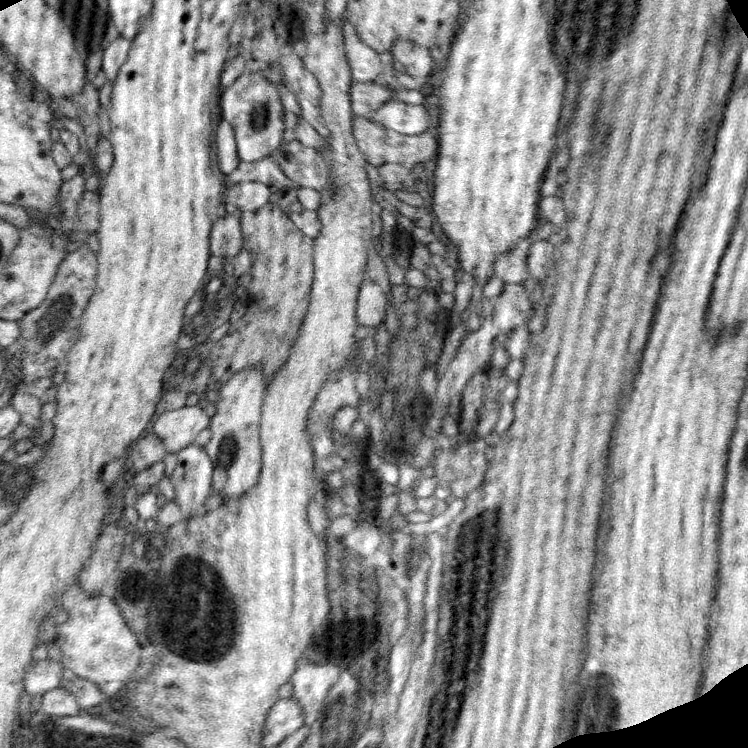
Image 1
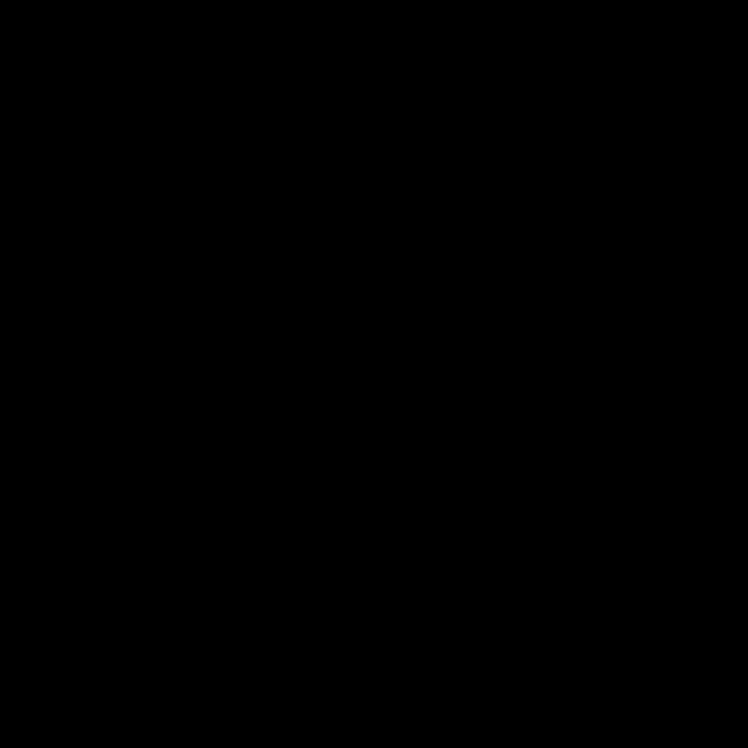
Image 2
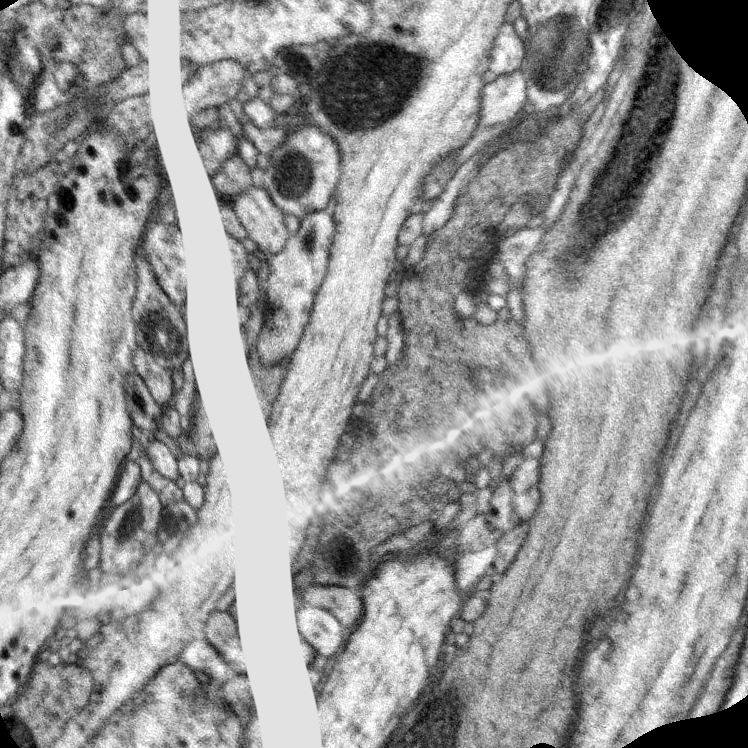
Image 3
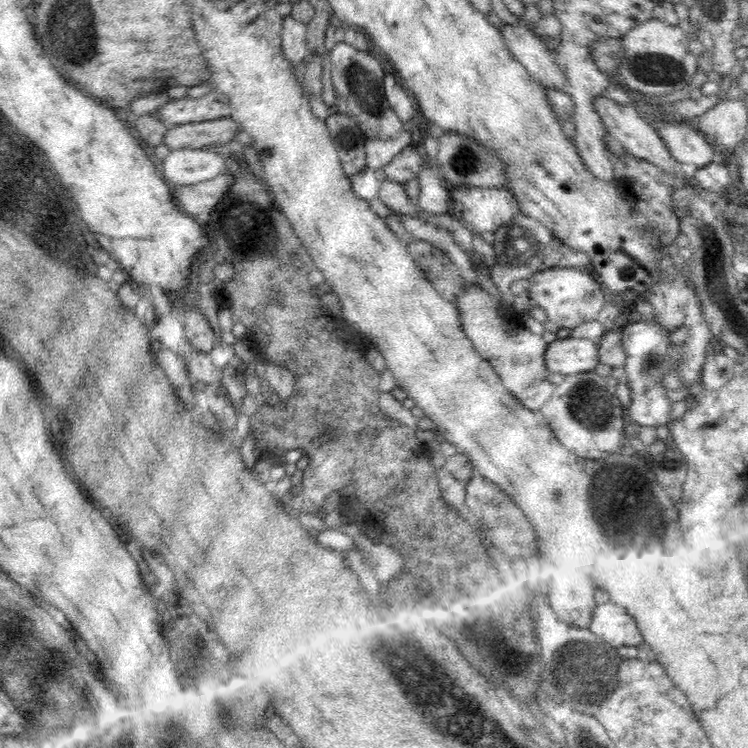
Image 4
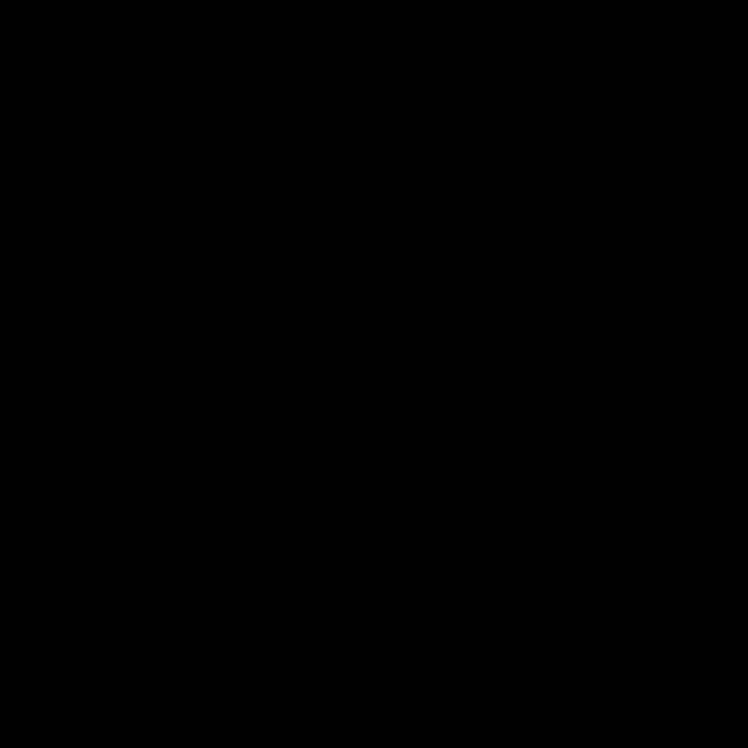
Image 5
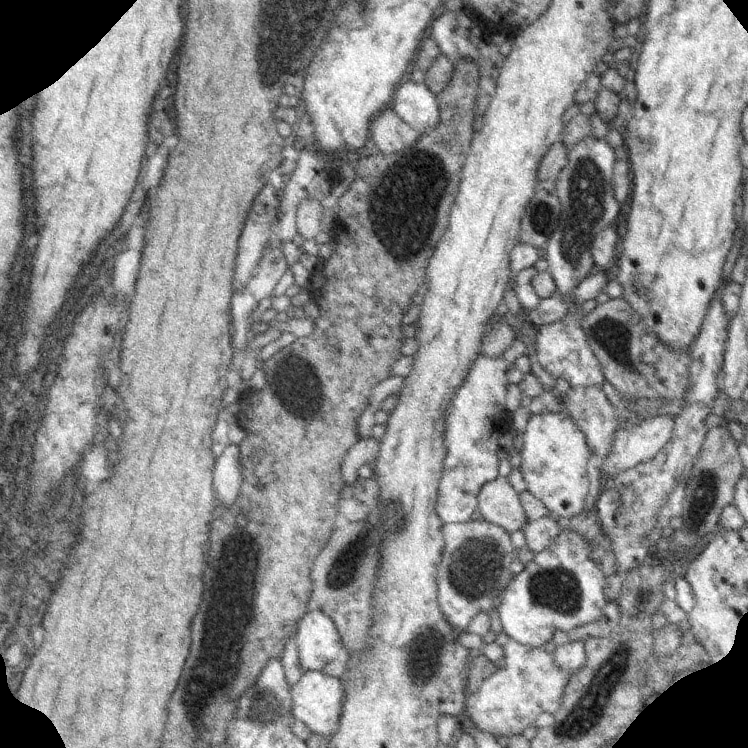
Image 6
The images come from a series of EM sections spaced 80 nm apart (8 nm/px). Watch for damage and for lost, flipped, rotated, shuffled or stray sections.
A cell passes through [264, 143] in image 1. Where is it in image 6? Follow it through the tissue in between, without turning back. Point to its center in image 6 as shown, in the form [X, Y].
[584, 188]

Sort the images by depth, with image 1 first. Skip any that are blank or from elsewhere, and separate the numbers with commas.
1, 3, 4, 6

